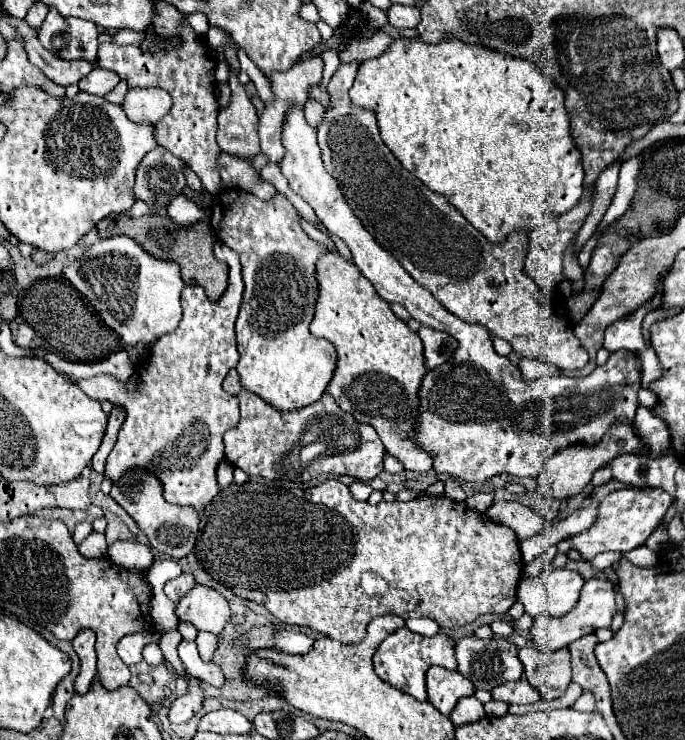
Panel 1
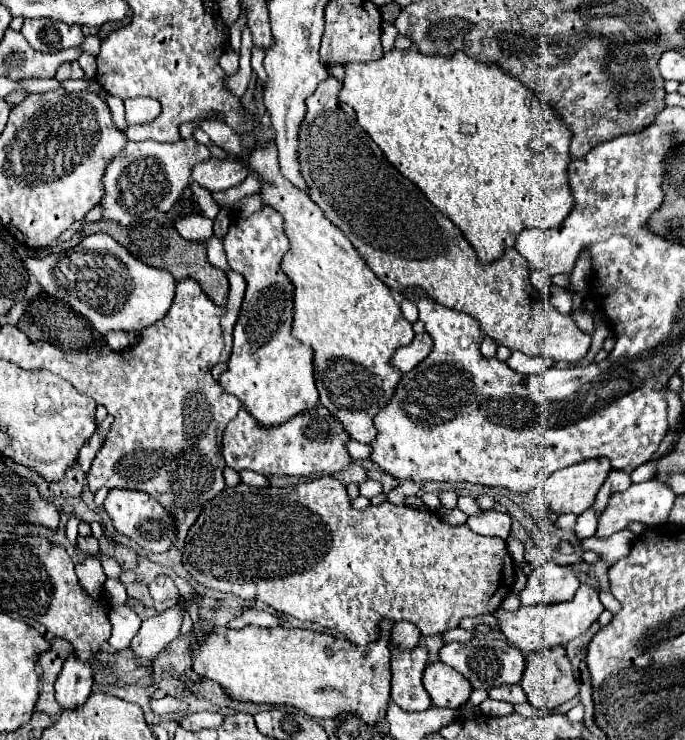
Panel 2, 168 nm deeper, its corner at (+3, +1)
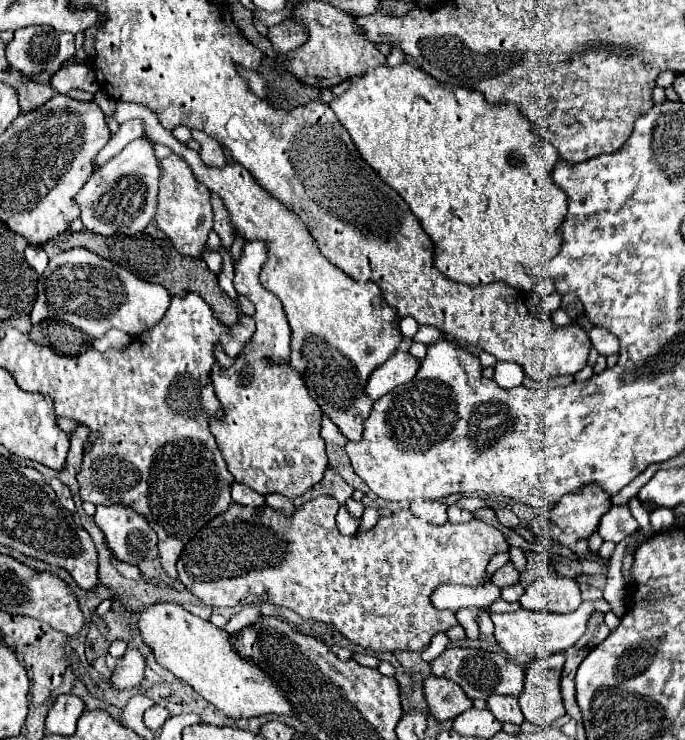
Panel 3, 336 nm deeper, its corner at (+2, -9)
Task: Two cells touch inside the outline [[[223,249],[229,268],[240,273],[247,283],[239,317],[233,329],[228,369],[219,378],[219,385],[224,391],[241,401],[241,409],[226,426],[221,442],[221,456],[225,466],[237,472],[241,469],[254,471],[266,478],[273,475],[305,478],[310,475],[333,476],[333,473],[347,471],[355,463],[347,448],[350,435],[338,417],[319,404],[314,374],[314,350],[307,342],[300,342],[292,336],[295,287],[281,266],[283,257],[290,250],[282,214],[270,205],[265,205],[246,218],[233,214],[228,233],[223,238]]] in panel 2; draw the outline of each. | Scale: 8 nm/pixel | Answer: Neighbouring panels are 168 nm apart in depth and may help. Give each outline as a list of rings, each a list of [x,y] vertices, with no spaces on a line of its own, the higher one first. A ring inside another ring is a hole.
[[[265,205],[246,218],[233,214],[228,233],[223,238],[223,249],[229,268],[240,273],[247,285],[233,329],[228,369],[220,375],[219,385],[224,391],[238,397],[258,423],[264,426],[285,423],[294,415],[319,404],[319,394],[315,384],[314,350],[307,342],[300,342],[292,336],[295,287],[281,266],[283,257],[290,250],[282,214],[270,205]]]
[[[241,404],[238,415],[226,426],[221,442],[221,456],[225,466],[254,471],[266,478],[273,475],[308,477],[347,471],[355,463],[348,453],[350,435],[334,414],[317,404],[294,415],[285,423],[264,426],[258,423],[248,408]]]

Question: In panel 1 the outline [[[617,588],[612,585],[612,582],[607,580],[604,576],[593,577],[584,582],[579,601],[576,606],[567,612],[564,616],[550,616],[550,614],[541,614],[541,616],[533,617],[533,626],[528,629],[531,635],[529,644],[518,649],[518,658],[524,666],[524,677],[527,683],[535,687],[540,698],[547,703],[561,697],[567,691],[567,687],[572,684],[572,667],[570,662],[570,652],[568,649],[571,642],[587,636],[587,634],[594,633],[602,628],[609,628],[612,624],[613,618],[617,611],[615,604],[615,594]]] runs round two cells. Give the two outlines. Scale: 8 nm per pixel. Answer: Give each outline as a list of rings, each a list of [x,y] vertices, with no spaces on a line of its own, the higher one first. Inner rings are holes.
[[[604,576],[593,577],[584,582],[579,601],[576,606],[564,616],[550,616],[541,614],[533,617],[533,626],[528,629],[531,635],[529,644],[540,652],[549,653],[560,648],[568,647],[571,642],[594,633],[602,628],[609,628],[617,611],[615,604],[615,594],[617,588]]]
[[[531,644],[518,649],[527,683],[535,687],[547,703],[561,697],[572,684],[572,667],[568,647],[549,653],[534,649]]]

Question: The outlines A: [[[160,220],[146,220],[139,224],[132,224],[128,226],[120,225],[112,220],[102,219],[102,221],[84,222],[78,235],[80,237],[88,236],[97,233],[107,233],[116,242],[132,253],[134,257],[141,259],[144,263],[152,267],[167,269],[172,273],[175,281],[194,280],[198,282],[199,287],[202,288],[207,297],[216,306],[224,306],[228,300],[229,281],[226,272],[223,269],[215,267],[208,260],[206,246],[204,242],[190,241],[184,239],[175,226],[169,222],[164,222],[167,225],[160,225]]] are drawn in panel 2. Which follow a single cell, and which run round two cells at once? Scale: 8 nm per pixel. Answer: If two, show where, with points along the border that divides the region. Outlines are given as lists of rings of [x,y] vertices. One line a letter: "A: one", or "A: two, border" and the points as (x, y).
A: one

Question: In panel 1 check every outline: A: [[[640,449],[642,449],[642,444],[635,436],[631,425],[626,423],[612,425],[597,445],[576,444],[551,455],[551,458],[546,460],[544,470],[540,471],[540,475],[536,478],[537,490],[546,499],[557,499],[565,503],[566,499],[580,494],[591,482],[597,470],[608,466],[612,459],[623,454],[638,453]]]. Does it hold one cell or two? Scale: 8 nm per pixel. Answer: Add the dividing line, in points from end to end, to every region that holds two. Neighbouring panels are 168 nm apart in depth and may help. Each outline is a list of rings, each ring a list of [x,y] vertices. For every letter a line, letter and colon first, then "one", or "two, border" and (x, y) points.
A: one

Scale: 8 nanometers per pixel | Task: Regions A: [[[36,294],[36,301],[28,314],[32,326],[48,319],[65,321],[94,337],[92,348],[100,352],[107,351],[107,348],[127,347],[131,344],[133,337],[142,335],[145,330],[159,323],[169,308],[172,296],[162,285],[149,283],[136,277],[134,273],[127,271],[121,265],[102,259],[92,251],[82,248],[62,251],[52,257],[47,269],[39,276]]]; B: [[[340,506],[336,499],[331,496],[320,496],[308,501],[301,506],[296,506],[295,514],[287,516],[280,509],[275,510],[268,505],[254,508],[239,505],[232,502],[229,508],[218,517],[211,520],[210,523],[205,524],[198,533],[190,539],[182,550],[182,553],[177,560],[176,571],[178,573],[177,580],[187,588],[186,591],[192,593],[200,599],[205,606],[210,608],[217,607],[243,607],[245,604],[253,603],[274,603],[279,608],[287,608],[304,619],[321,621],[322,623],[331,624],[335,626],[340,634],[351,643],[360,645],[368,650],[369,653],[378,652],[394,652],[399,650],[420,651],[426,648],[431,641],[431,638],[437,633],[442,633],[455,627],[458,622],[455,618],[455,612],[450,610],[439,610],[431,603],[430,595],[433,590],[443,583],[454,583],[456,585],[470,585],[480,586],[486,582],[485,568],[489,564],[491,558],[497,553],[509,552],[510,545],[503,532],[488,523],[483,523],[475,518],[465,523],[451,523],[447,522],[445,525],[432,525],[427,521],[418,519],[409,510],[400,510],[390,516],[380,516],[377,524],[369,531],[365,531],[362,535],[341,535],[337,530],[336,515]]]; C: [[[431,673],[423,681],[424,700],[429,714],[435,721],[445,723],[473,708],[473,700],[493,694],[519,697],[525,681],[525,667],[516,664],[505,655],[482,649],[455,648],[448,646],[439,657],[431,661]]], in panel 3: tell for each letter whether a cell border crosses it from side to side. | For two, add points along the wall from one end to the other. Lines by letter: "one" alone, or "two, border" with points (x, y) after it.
A: two, border (132, 337), (119, 328), (111, 327), (102, 335), (94, 338)
B: one
C: two, border (431, 674), (452, 680), (472, 700)

